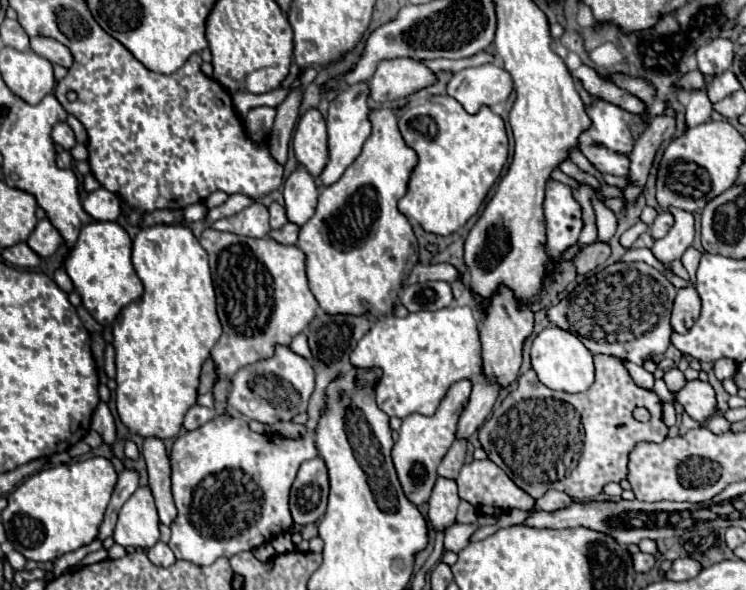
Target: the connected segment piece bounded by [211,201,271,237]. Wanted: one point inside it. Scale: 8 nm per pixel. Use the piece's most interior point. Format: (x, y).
(253, 221)

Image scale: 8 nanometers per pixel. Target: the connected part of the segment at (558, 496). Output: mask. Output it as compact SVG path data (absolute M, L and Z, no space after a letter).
M551 489L547 491L541 499L537 499L535 503L535 509L543 509L543 511L557 511L557 509L565 509L573 503L573 499L563 493L563 491L557 491L557 489Z

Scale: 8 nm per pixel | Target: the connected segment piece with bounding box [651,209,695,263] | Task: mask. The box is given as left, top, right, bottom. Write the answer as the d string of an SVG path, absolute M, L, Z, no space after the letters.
M669 209L669 211L675 215L675 225L663 239L657 239L655 245L651 247L651 253L661 263L671 263L675 259L681 259L685 249L691 247L695 235L691 213L683 213L681 209Z

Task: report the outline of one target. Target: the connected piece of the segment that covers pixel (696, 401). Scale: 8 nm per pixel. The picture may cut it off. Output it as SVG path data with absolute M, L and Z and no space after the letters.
M659 379L655 381L653 391L659 395L661 401L677 401L685 407L685 413L695 419L697 423L705 423L715 411L717 411L717 399L715 391L709 383L705 381L689 381L679 393L671 393L667 385Z

